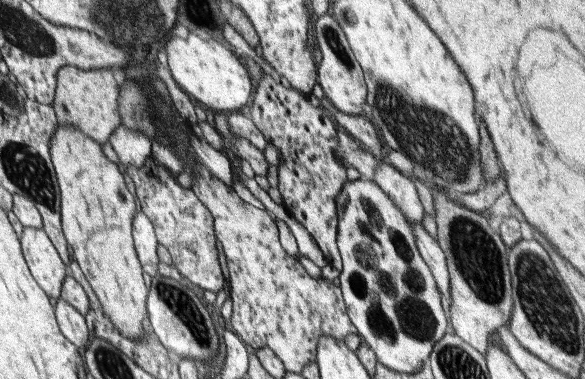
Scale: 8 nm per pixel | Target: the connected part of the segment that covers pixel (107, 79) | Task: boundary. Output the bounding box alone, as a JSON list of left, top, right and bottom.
[50,65,118,143]

